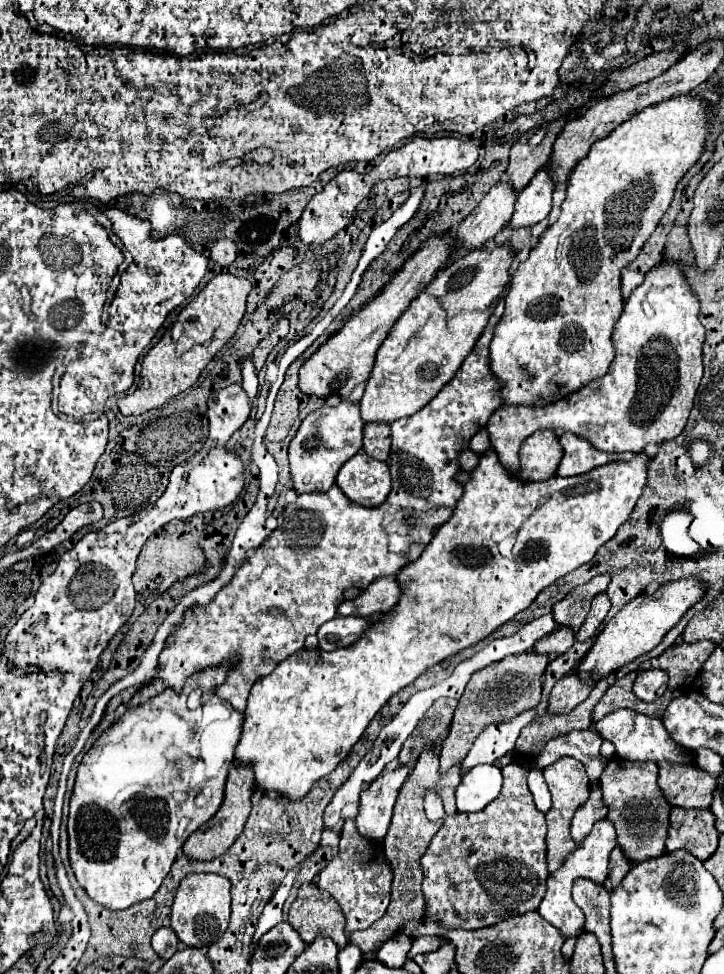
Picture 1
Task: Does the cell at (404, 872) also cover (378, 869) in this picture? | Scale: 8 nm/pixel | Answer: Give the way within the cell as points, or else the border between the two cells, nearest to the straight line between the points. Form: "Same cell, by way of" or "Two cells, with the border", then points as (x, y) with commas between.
Two cells, with the border (350, 944), (351, 933), (367, 929), (375, 921), (378, 921), (385, 915), (390, 903), (394, 873), (391, 864), (385, 857), (382, 842)

